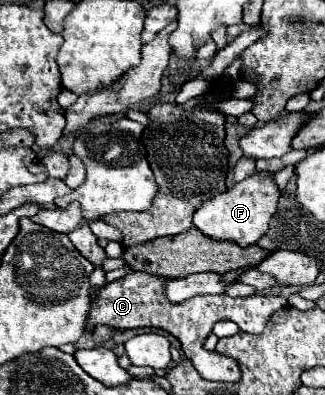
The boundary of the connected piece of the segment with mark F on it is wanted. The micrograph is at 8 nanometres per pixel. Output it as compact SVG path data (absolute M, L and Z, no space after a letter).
M254 172L246 180L234 184L230 190L210 198L194 212L194 226L216 240L232 240L240 246L250 246L258 242L266 230L268 222L276 212L276 204L280 198L278 184L272 172Z

